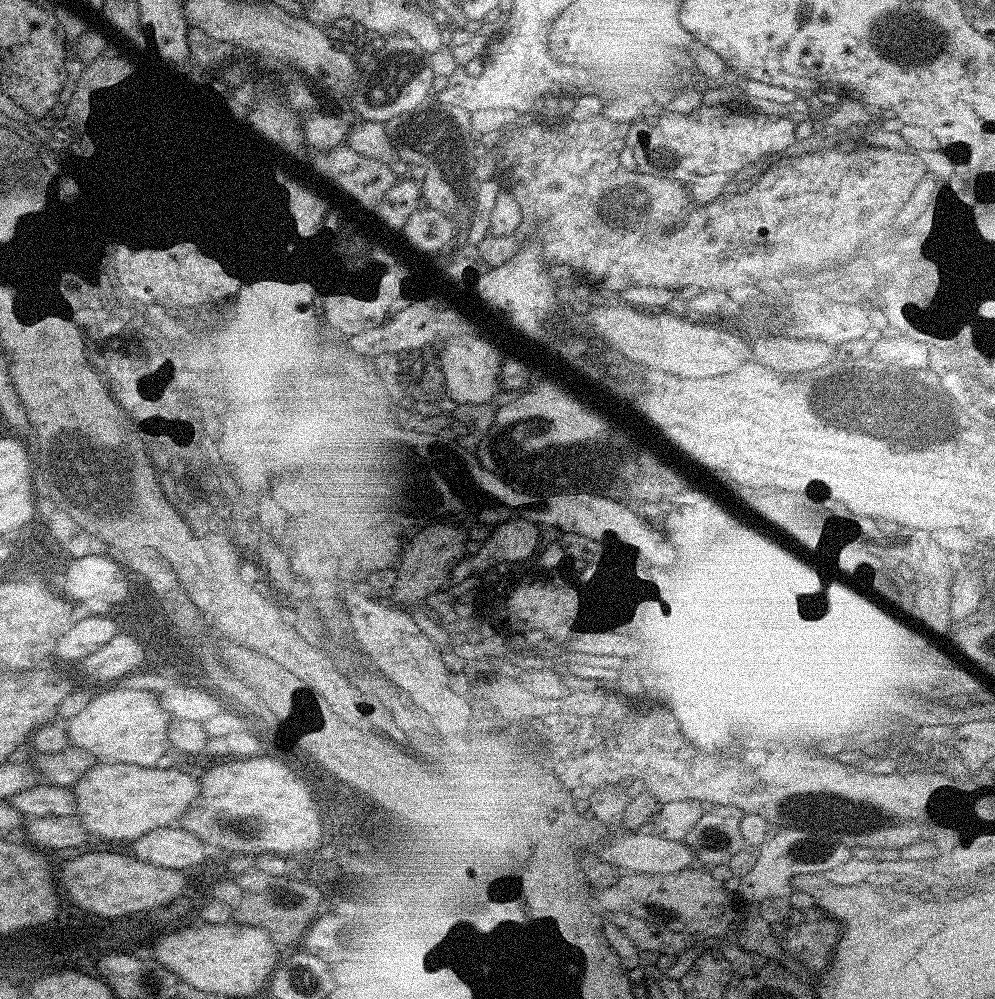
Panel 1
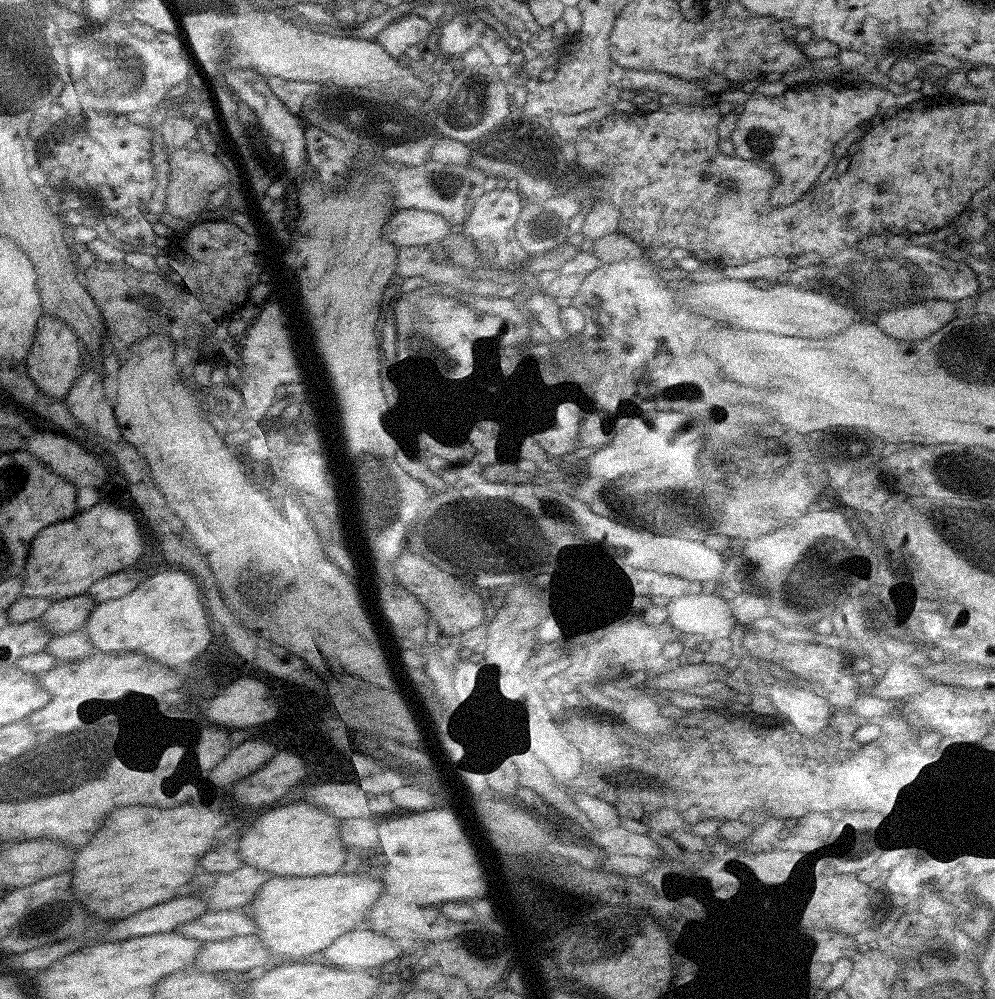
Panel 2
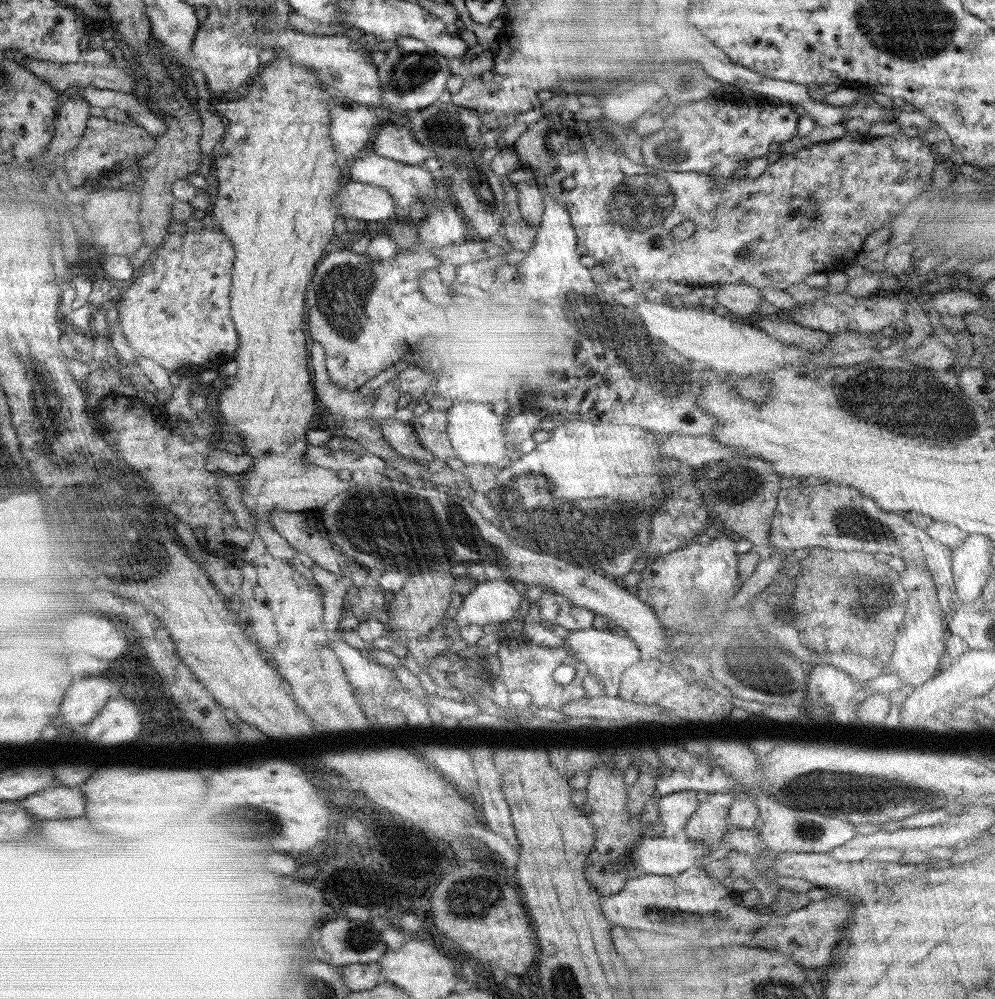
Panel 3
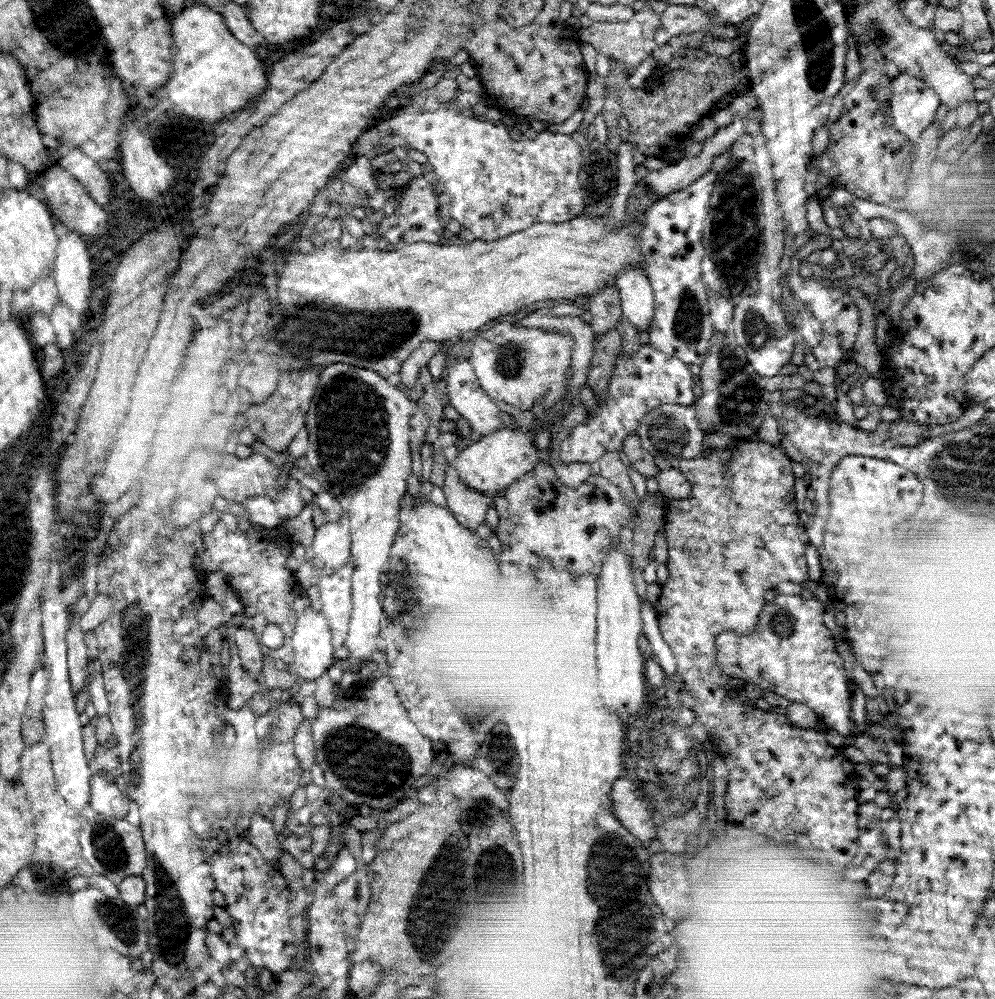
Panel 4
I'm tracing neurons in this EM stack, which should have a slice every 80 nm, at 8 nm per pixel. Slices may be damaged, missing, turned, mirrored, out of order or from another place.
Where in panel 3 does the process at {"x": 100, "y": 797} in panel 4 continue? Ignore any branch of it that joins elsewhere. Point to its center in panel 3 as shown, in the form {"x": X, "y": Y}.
{"x": 675, "y": 811}

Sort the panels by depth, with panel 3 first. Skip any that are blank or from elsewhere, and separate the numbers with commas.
3, 1, 2, 4

